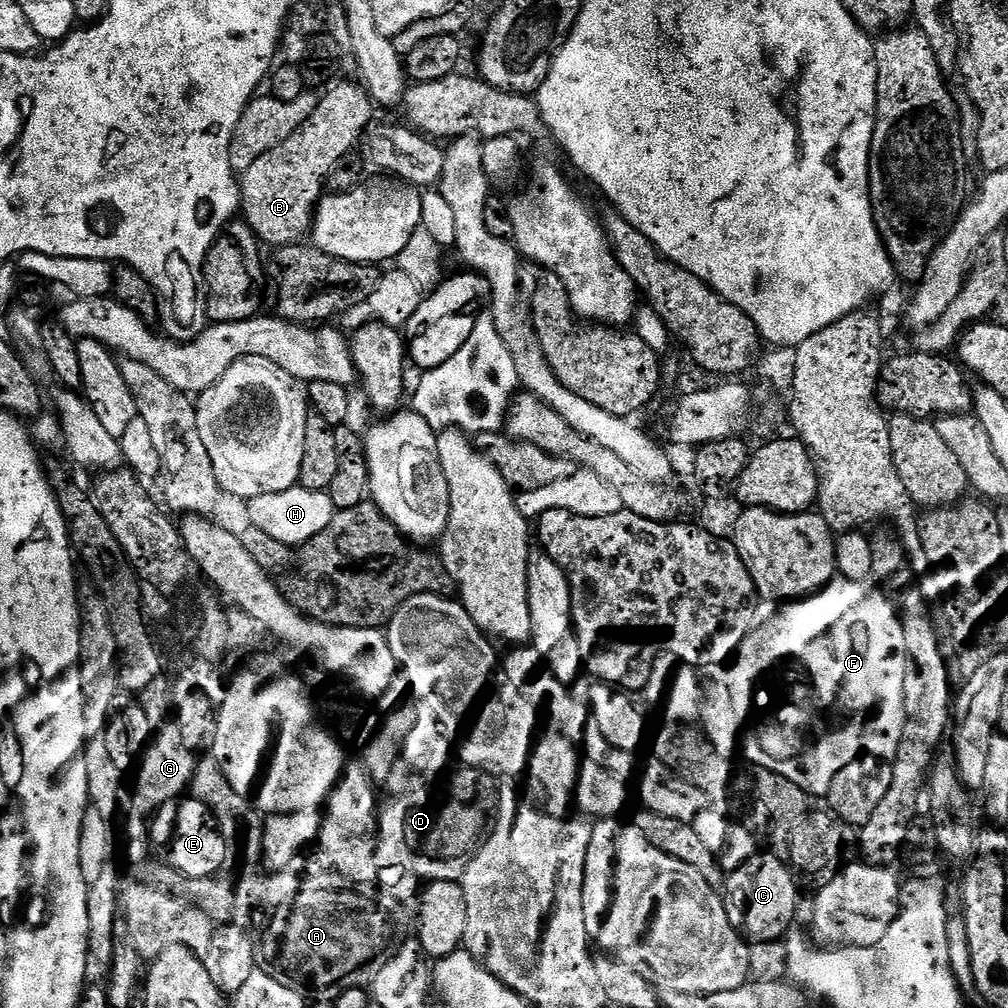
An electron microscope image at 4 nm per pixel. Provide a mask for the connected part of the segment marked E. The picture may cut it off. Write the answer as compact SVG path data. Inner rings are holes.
M180 798L160 807L150 824L150 840L168 855L167 867L190 878L217 875L230 857L228 843L216 827L212 811L202 801L191 798Z

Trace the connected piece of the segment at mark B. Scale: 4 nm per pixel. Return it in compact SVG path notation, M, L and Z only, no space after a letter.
M348 78L341 81L341 84L334 85L328 93L320 96L314 114L310 114L310 118L306 118L306 122L302 122L302 126L298 126L298 130L294 130L290 138L286 138L286 142L262 154L262 158L258 158L258 162L254 162L250 170L242 173L239 181L242 216L255 232L257 241L264 243L265 240L271 246L283 246L303 241L311 233L312 222L316 218L316 206L326 192L324 183L327 180L329 183L334 166L338 166L341 158L357 147L359 140L361 143L362 137L373 123L374 101L368 95L367 87Z

